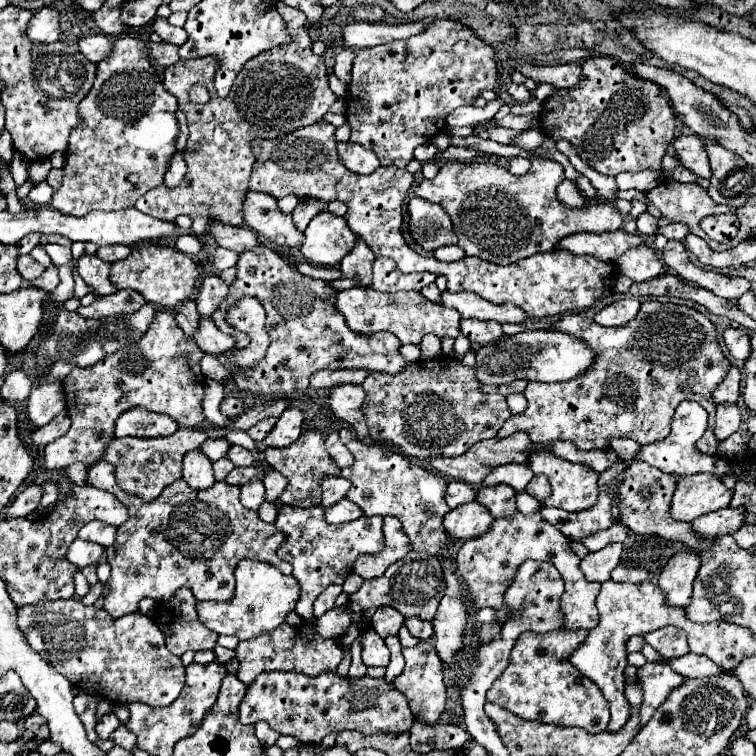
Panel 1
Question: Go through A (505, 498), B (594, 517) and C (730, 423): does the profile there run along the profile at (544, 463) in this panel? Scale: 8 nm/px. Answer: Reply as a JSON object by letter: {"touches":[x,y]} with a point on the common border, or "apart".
{"A":"apart","B":{"touches":[582,509]},"C":"apart"}

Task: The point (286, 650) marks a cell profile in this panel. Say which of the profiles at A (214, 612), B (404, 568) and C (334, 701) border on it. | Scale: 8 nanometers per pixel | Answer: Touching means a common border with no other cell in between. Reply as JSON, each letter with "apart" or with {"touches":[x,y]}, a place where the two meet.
{"A":{"touches":[263,634]},"B":{"touches":[342,655]},"C":{"touches":[290,670]}}

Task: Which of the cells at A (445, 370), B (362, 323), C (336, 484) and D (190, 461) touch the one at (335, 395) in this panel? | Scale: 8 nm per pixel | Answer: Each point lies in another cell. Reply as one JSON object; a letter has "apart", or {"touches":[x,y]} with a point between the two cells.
{"A":{"touches":[363,401]},"B":"apart","C":"apart","D":"apart"}

